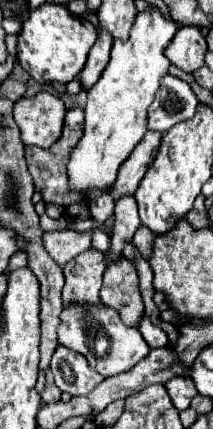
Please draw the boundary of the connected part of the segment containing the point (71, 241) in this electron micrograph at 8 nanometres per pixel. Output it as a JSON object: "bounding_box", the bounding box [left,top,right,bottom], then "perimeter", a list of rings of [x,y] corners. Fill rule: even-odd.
{"bounding_box":[44,230,92,266],"perimeter":[[[58,230],[44,234],[44,248],[46,252],[64,266],[80,252],[92,246],[92,232],[76,232],[76,230]]]}

